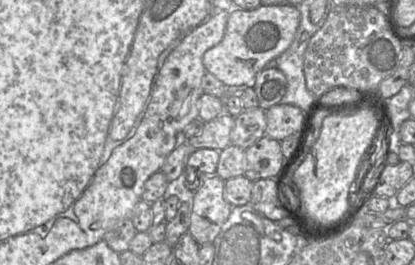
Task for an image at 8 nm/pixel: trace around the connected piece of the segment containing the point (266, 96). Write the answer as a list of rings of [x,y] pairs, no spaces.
[[[268,65],[252,83],[259,100],[259,107],[264,110],[279,104],[287,91],[287,78],[275,65]]]

